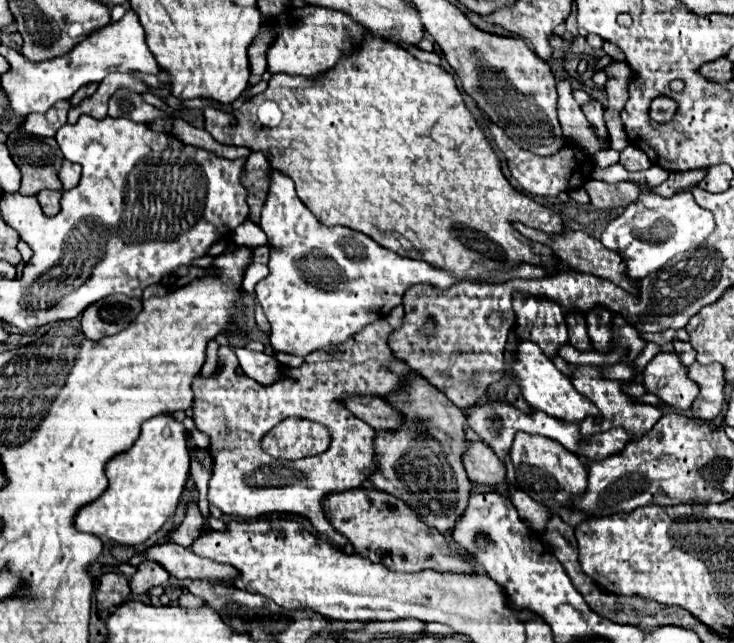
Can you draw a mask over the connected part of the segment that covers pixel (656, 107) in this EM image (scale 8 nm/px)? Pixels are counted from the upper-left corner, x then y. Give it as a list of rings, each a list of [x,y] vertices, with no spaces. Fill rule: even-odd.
[[[657,96],[653,102],[651,102],[651,108],[649,108],[649,116],[651,120],[655,122],[669,122],[673,118],[677,110],[677,104],[667,98],[667,96]]]

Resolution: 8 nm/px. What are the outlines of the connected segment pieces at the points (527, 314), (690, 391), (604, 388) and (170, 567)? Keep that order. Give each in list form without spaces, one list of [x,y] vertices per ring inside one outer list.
[[[515,294],[513,310],[517,314],[517,340],[539,344],[551,358],[557,356],[559,346],[567,344],[567,324],[557,302]]]
[[[659,352],[643,370],[641,374],[641,380],[643,380],[643,386],[649,394],[655,394],[663,404],[671,406],[671,408],[677,408],[677,410],[689,410],[693,400],[697,398],[699,394],[699,386],[693,384],[693,380],[687,378],[687,370],[685,366],[681,364],[681,360],[673,354],[673,352]]]
[[[573,366],[575,372],[571,376],[573,386],[577,388],[577,392],[581,392],[583,396],[587,396],[603,414],[603,420],[597,424],[593,418],[585,418],[579,426],[583,434],[597,434],[597,432],[605,432],[611,428],[625,428],[631,436],[643,436],[647,434],[655,422],[661,418],[663,410],[649,406],[649,404],[633,404],[633,400],[621,392],[623,382],[613,382],[613,380],[605,380],[601,378],[601,368],[593,368],[593,366]]]
[[[155,544],[145,552],[145,560],[161,564],[171,576],[197,580],[233,580],[237,570],[207,558],[199,558],[179,544]]]

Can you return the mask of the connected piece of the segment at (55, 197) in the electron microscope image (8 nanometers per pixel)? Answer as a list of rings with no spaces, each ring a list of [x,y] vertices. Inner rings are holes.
[[[43,190],[43,192],[37,194],[37,200],[39,200],[45,216],[59,214],[59,200],[61,200],[61,192],[59,190]]]

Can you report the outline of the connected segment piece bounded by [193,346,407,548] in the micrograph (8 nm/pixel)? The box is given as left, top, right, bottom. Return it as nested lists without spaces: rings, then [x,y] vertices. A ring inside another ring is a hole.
[[[220,346],[219,362],[221,370],[219,374],[213,374],[211,378],[197,376],[193,382],[195,402],[193,402],[193,422],[195,426],[209,434],[211,438],[211,456],[213,456],[213,476],[209,482],[209,502],[219,506],[223,514],[233,516],[235,520],[255,520],[263,514],[271,512],[293,512],[301,514],[311,520],[311,524],[317,528],[319,534],[325,534],[329,540],[333,540],[337,546],[345,546],[345,536],[335,530],[335,526],[327,520],[327,514],[323,512],[323,498],[331,492],[345,492],[351,488],[363,488],[369,476],[375,472],[375,436],[377,432],[357,416],[353,416],[341,402],[347,396],[379,396],[387,398],[401,388],[407,388],[407,382],[401,380],[399,374],[395,374],[389,366],[377,360],[369,360],[365,364],[355,364],[347,360],[327,360],[327,362],[305,362],[301,368],[295,368],[289,372],[289,378],[275,382],[273,386],[261,386],[259,382],[251,380],[249,376],[238,373],[238,360],[233,353],[232,346]],[[287,416],[301,416],[319,424],[325,424],[331,432],[331,448],[319,456],[301,458],[301,460],[281,460],[269,456],[261,448],[263,436],[277,426]]]

